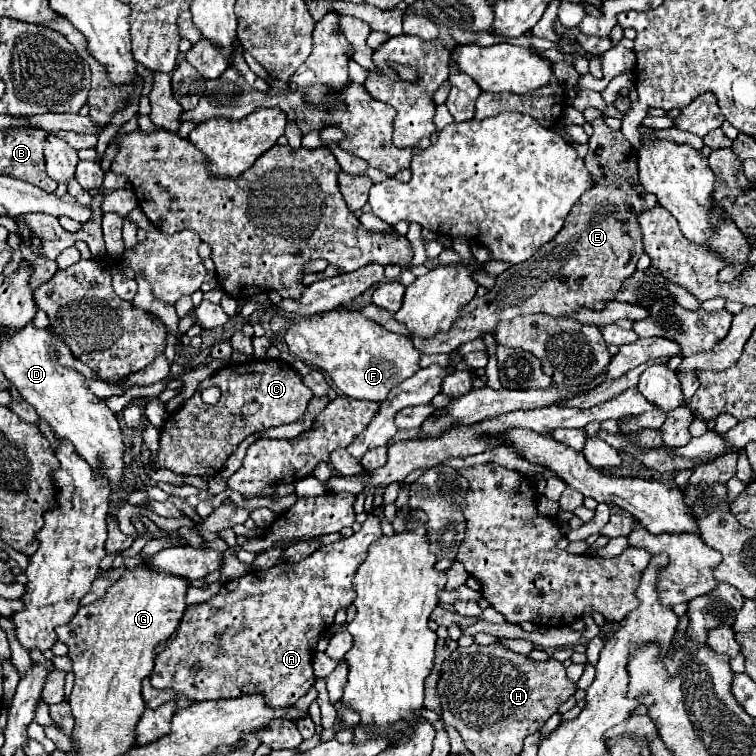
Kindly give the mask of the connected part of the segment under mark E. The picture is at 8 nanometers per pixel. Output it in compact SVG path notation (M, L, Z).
M604 118L592 120L590 124L594 128L594 134L588 140L590 150L588 150L584 162L586 162L588 172L594 178L594 186L590 190L586 190L580 196L580 200L574 204L574 208L570 210L566 224L558 232L558 236L552 242L548 242L546 246L542 246L530 260L526 260L522 264L514 264L506 272L502 272L496 280L494 290L480 296L480 298L474 298L462 310L462 316L454 322L454 326L446 334L434 334L434 338L426 338L426 342L422 342L422 338L414 338L412 344L418 352L450 354L452 350L456 350L460 344L464 344L468 340L482 338L486 332L494 334L494 328L498 322L510 320L514 316L544 312L554 318L562 318L562 316L580 312L582 308L590 308L590 310L598 312L606 306L606 302L614 300L616 292L622 288L622 282L634 274L636 262L644 252L642 234L640 234L640 226L636 222L636 216L644 210L650 210L656 204L656 198L654 198L654 194L646 192L646 188L640 184L638 162L636 162L638 152L634 146L630 146L630 142L626 142L626 138L622 138L622 132L608 128Z

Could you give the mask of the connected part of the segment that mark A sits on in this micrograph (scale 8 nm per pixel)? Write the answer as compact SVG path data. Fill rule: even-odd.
M368 514L368 520L350 538L328 544L300 562L282 560L278 566L268 570L248 572L242 578L224 582L220 592L206 602L190 604L178 626L174 642L166 644L166 648L156 656L156 666L150 674L152 686L178 690L178 694L184 694L196 702L262 692L268 696L268 704L272 708L294 706L296 700L302 698L314 684L312 656L316 652L320 632L328 626L328 622L334 622L340 608L348 608L354 602L352 578L360 562L364 562L370 544L380 536L382 528L378 518Z

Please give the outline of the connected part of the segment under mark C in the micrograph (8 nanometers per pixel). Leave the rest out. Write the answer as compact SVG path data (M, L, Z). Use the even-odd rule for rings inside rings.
M250 360L244 364L228 364L212 378L200 382L196 394L176 412L172 412L160 432L158 454L152 460L152 468L168 468L174 474L184 476L216 476L226 458L238 448L238 444L258 432L274 426L296 422L312 398L312 390L302 384L300 374L282 360ZM208 386L218 386L222 398L218 404L208 406L202 402L200 392Z

